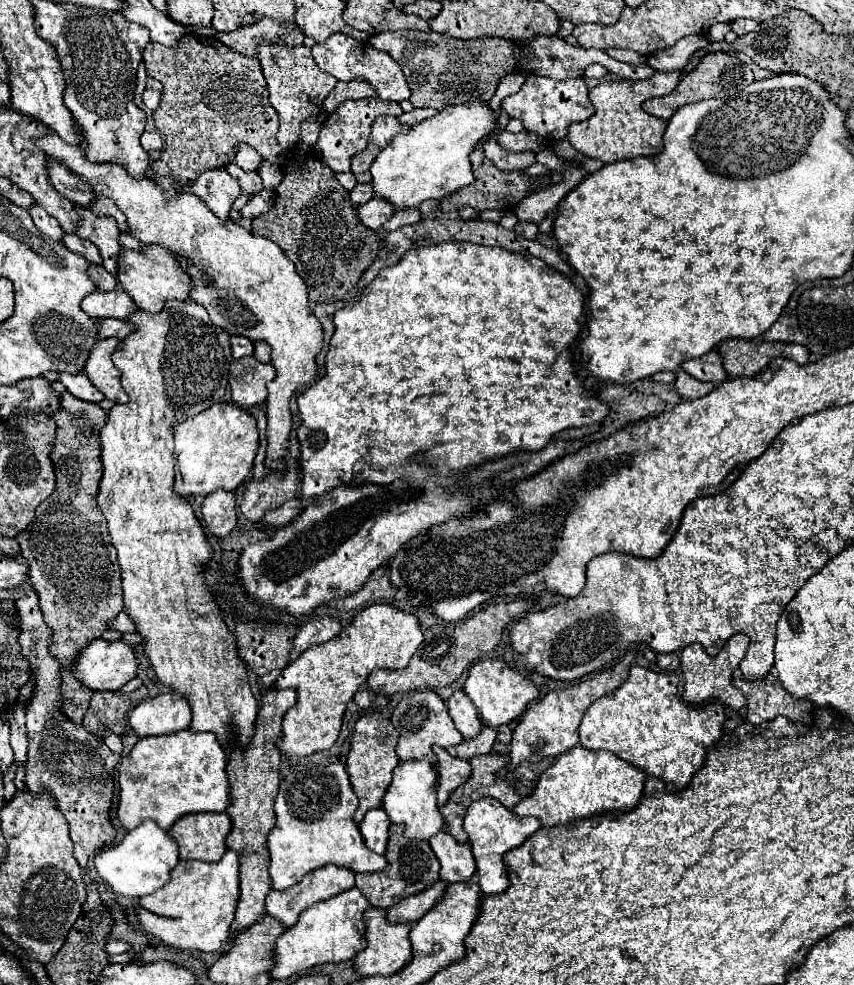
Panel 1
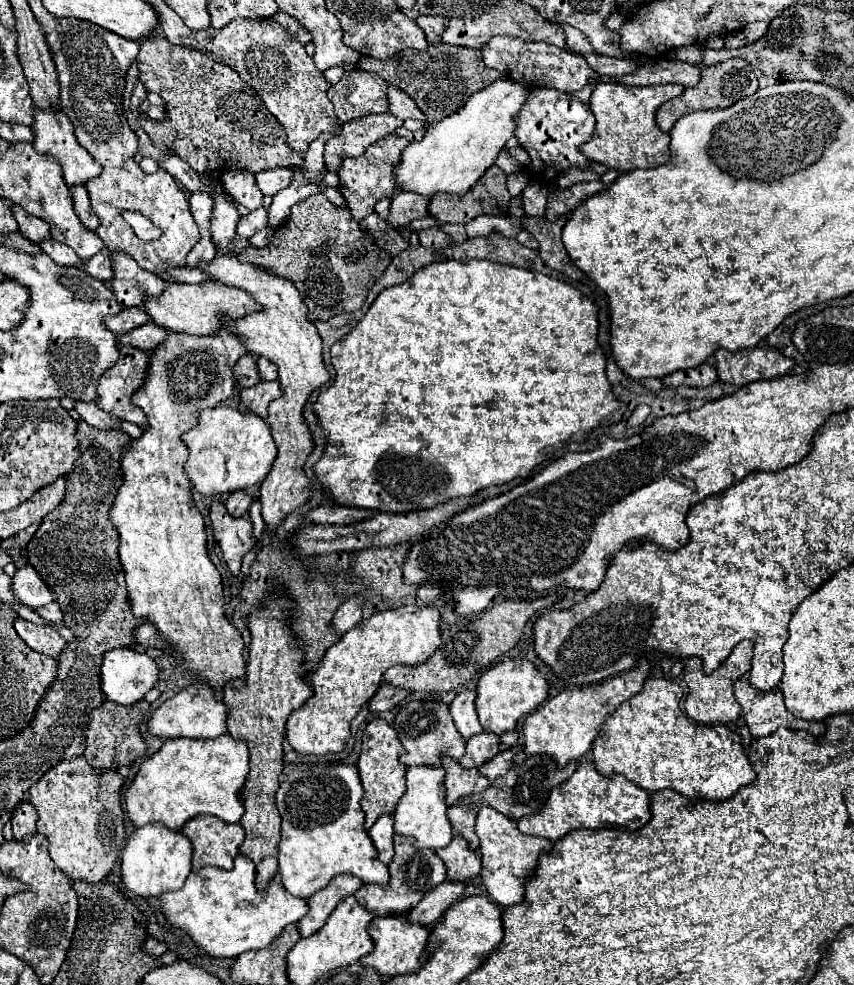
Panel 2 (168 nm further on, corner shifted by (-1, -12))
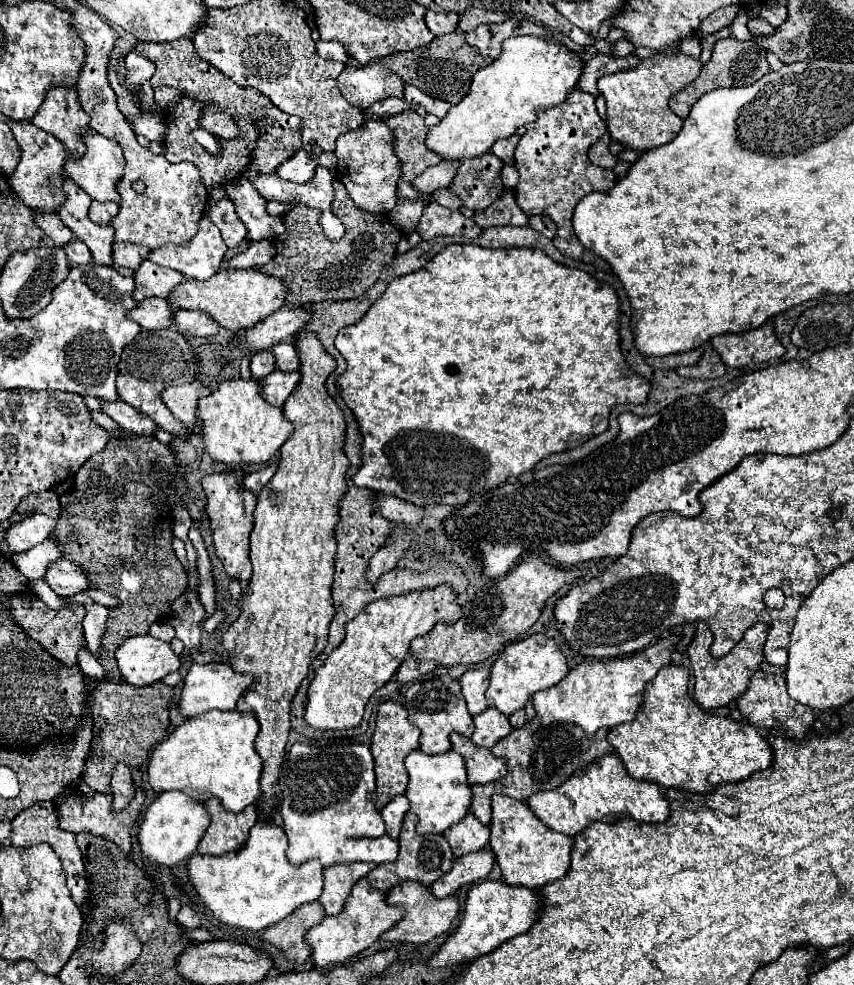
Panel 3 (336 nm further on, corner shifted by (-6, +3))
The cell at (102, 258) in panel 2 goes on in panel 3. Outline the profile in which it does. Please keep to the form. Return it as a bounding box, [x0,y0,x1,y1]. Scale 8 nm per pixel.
[113,243,149,269]

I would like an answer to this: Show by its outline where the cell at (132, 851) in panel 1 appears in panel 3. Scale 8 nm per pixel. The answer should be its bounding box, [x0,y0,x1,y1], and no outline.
[137,791,209,869]

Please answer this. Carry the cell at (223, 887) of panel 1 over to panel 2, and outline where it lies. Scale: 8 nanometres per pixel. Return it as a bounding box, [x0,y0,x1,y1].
[160,854,308,958]

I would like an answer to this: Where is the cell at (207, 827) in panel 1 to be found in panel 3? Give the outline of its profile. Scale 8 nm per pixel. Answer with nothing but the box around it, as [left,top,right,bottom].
[197,799,257,855]

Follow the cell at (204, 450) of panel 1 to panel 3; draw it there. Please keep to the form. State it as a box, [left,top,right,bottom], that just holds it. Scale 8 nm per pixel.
[197,379,293,465]

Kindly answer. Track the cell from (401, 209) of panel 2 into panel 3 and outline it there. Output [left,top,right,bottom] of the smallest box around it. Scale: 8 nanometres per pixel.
[411,161,461,195]

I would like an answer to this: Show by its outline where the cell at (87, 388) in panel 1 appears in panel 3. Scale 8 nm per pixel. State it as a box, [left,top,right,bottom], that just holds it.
[101,401,155,435]

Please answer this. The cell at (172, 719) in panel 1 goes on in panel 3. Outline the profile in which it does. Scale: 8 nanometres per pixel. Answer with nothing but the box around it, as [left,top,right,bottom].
[177,661,253,717]

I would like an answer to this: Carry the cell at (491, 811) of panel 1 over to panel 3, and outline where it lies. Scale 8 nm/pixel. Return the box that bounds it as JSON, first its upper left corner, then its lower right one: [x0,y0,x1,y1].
[489,795,571,889]

